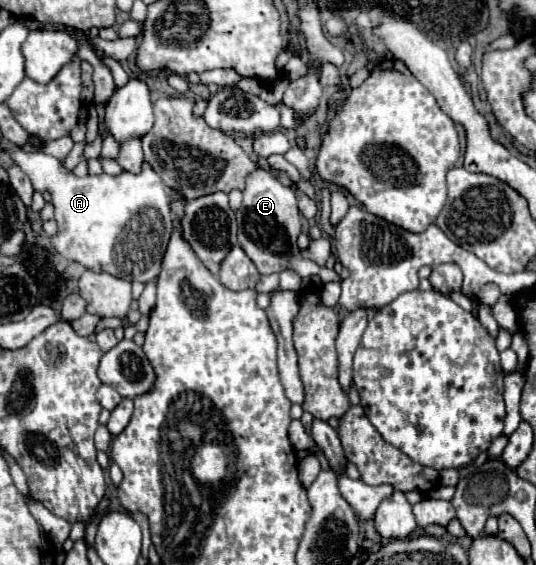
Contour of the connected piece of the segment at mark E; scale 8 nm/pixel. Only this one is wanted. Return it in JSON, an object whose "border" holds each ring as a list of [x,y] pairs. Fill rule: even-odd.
{"border":[[[257,167],[253,173],[247,175],[247,183],[243,189],[243,205],[237,211],[239,223],[239,243],[241,249],[249,255],[249,259],[257,265],[259,273],[275,273],[283,269],[295,269],[301,277],[315,275],[319,267],[313,261],[307,261],[299,255],[297,237],[301,233],[299,209],[295,193],[281,185],[273,171]]]}

